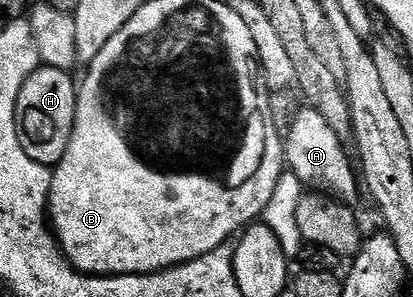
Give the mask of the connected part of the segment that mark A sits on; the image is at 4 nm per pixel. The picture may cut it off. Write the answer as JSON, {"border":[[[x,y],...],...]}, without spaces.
{"border":[[[314,111],[299,113],[291,130],[285,133],[285,165],[288,170],[296,173],[297,179],[302,181],[308,190],[318,191],[330,195],[343,203],[355,203],[361,193],[361,185],[357,180],[357,173],[351,170],[351,161],[343,150],[344,142],[321,119],[321,115]]]}

